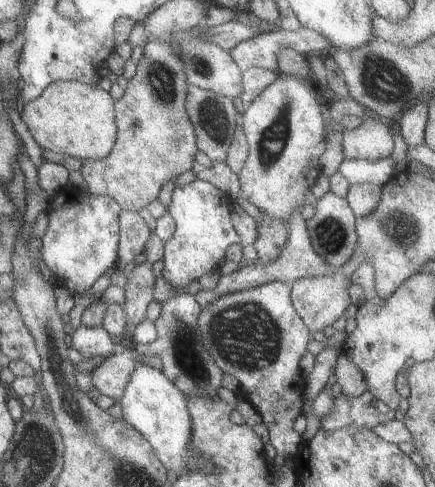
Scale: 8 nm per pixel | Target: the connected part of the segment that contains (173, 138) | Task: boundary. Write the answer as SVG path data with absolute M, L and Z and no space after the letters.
M168 36L149 40L143 49L144 53L137 64L135 76L128 80L122 97L115 101L117 139L110 154L101 159L83 160L81 168L88 186L88 193L109 196L127 211L140 211L144 206L156 200L160 189L172 176L179 176L197 167L194 160L198 152L196 132L192 122L189 121L186 105L189 82L180 55L171 45Z

